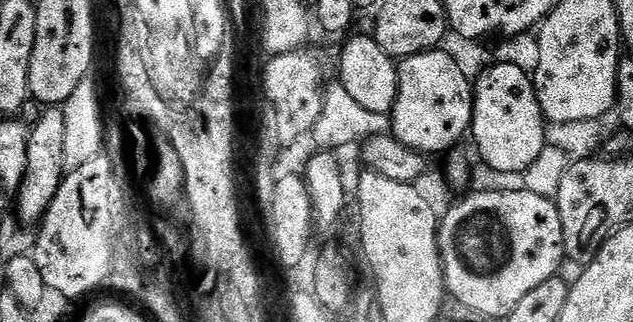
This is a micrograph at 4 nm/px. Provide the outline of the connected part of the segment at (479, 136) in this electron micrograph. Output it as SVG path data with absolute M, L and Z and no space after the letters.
M502 61L499 65L487 64L486 70L479 75L477 81L473 82L473 86L474 124L472 138L474 137L474 145L478 148L483 163L498 173L525 174L526 169L532 167L532 163L536 163L540 151L544 151L544 147L548 143L548 137L546 137L548 122L542 115L542 108L534 90L533 76L527 70L525 73L520 66L513 65L510 61Z

